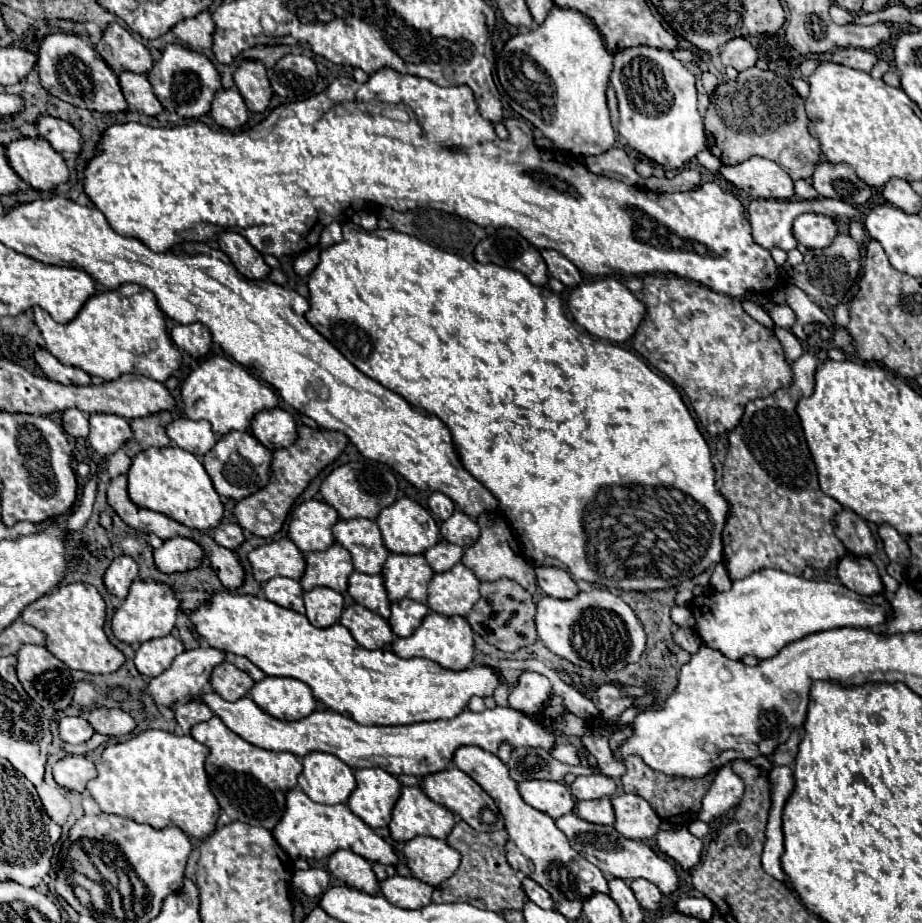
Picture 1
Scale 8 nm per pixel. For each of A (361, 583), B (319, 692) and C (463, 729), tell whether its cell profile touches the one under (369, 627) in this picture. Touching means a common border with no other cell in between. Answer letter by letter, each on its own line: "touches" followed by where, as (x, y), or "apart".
A: touches (369, 610)
B: touches (357, 642)
C: apart

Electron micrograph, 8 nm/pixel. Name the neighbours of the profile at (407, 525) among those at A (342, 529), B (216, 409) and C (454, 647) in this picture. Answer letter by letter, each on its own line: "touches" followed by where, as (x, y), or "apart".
A: touches (381, 536)
B: apart
C: apart

